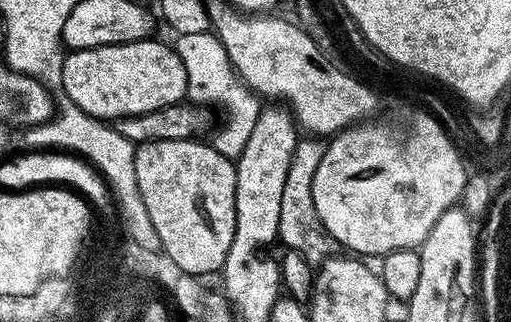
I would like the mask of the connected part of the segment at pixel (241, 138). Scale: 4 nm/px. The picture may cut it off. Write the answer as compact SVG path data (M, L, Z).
M212 31L205 33L178 34L173 47L182 65L185 66L187 95L190 103L200 106L221 106L227 110L225 123L211 138L211 145L223 157L237 160L244 152L244 148L253 132L259 115L263 109L263 102L239 78L235 68L229 62L228 52L216 38Z

